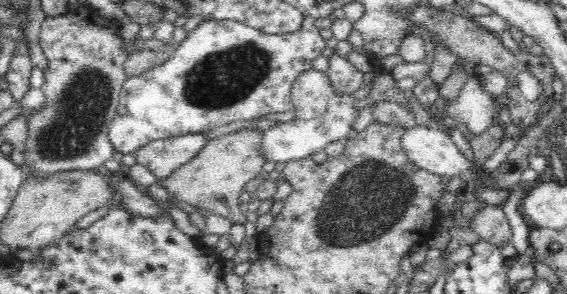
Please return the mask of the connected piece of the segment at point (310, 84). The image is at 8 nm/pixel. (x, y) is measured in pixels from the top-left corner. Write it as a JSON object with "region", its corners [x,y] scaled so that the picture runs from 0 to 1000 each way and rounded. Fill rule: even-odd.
{"region":[[[552,231],[534,245],[517,279],[513,327],[520,357],[517,405],[462,449],[459,510],[467,551],[481,551],[487,561],[533,544],[554,520],[570,517],[570,503],[584,483],[612,476],[623,463],[619,429],[631,395],[623,364],[626,333],[621,333],[619,320],[591,316],[575,245]]]}

